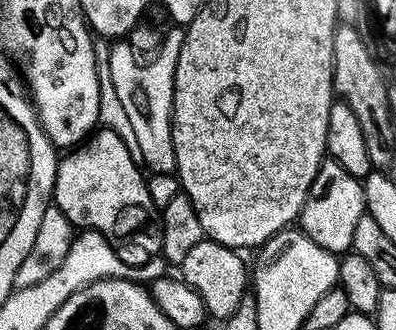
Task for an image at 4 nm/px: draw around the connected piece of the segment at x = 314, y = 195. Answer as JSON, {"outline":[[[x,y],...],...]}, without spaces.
{"outline":[[[325,159],[317,171],[317,179],[313,179],[309,187],[309,195],[305,199],[297,221],[303,233],[309,235],[309,239],[313,239],[317,247],[342,255],[351,249],[353,230],[357,228],[361,215],[366,211],[362,180],[349,175],[349,171],[341,167],[341,163]]]}

